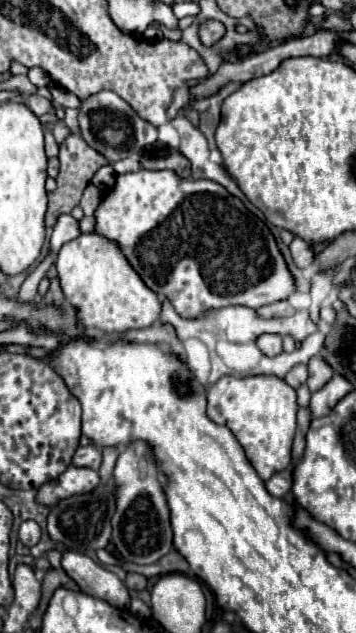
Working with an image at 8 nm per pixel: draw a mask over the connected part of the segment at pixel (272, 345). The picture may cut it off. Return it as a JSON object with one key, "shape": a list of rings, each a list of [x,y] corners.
{"shape":[[[261,334],[255,342],[257,342],[259,350],[267,356],[275,356],[281,352],[281,336],[279,334]]]}

